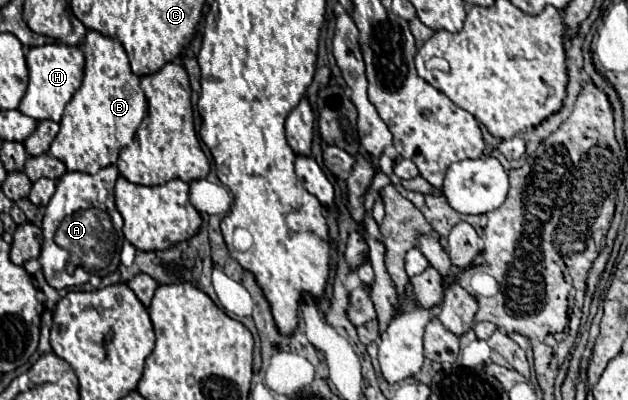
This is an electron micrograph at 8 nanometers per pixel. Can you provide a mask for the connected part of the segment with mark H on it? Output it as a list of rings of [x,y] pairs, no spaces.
[[[54,43],[54,45],[32,47],[26,53],[26,63],[28,73],[30,73],[30,81],[28,81],[26,95],[22,97],[18,111],[36,119],[36,121],[50,119],[50,121],[60,123],[66,103],[72,99],[72,95],[82,85],[84,55],[76,47]]]

